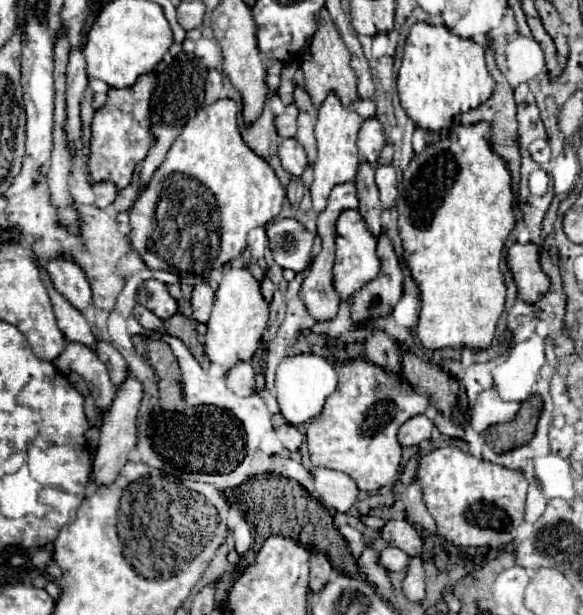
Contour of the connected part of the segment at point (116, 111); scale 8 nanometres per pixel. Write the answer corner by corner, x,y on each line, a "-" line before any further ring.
142,74
134,86
128,88
110,88
106,104
94,112
92,118
92,140
88,168
94,182
114,182
118,188
126,188
132,182
132,176
138,164
144,162
150,146
150,98
156,86
158,74

